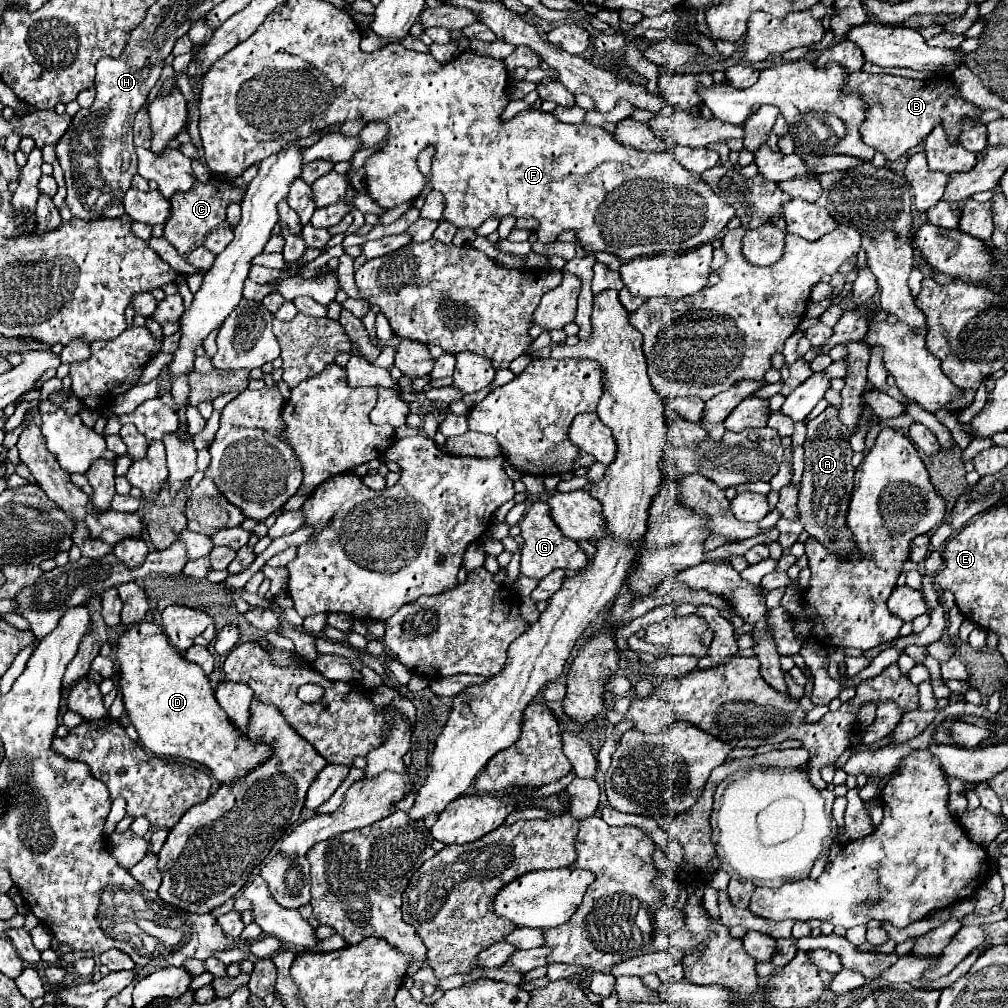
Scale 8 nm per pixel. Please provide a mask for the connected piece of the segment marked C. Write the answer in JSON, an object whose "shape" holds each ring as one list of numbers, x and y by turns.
{"shape":[[210,173,208,183,196,181,190,191,184,191,184,193,178,191,176,195,172,195,172,199,170,199,172,209,170,209,168,221,164,223,164,237,168,239,168,243,172,243,172,247,180,255,192,251,194,247,202,245,202,241,206,239,206,233,210,233,220,223,224,223,226,207,230,203,242,203,244,195,246,195,246,191,242,187,238,187,234,181,222,179,216,173]]}

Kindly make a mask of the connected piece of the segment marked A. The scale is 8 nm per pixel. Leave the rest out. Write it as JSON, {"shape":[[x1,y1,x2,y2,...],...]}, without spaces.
{"shape":[[828,405,826,411,822,411,816,419,808,421,806,427,808,427,808,435,806,435,804,450,802,446,796,447,792,458,794,474,791,484,800,482,800,493,798,493,800,523,812,537,816,537,830,551,836,551,838,555,846,557,852,549,856,549,856,545,852,543,852,533,846,527,846,509,848,509,848,499,852,493,852,479,854,479,854,467,850,465,852,449,848,441,852,433,840,421,838,407,834,405]]}

